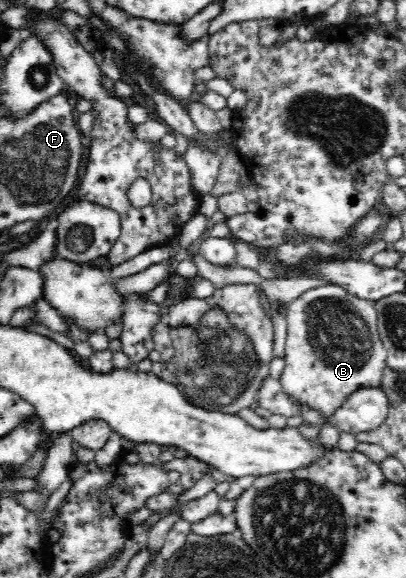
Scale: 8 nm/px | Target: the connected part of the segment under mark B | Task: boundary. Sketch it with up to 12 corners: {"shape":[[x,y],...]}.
{"shape":[[334,284],[286,307],[282,389],[329,417],[387,368],[377,308]]}

